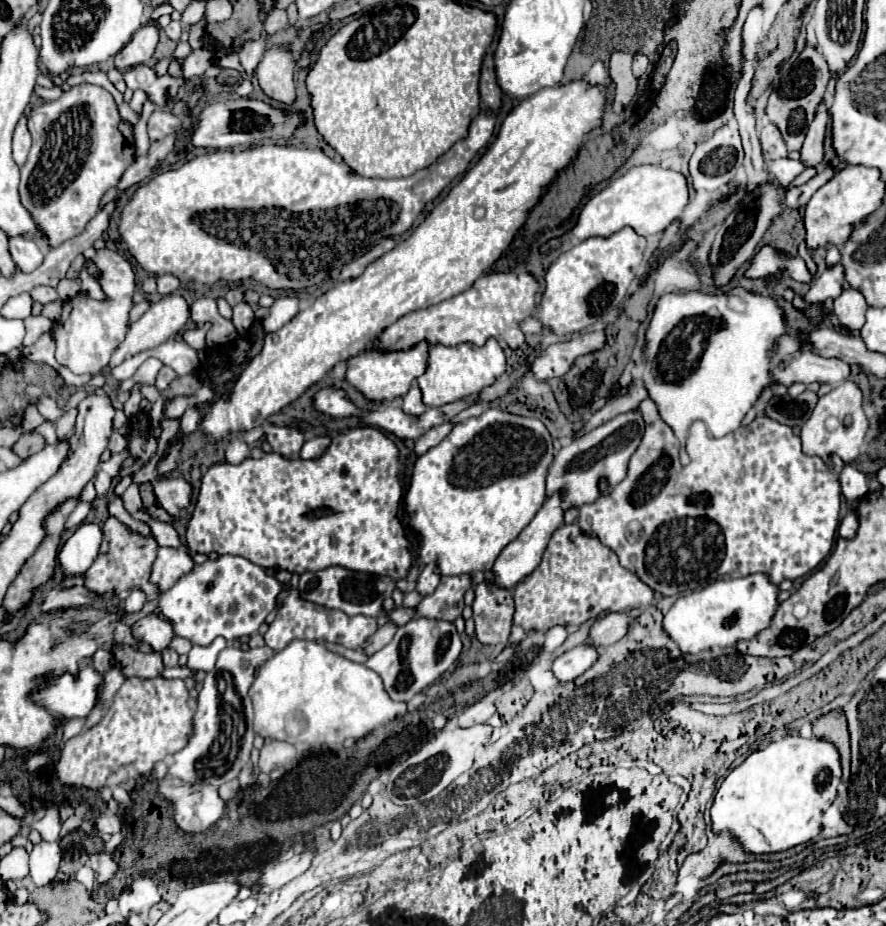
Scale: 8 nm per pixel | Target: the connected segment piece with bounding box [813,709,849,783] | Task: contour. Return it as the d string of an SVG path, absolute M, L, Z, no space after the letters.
M831 711L827 715L823 715L815 727L813 727L813 735L817 739L823 741L831 741L835 745L835 749L839 751L841 757L841 767L843 767L843 783L849 781L849 733L847 733L847 723L843 713Z

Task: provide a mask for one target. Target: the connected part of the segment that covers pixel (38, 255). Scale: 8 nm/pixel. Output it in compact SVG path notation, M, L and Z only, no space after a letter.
M11 237L9 251L21 273L31 273L43 263L41 247L31 237Z

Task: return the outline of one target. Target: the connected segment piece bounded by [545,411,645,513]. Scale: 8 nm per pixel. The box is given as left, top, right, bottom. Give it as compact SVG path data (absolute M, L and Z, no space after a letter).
M627 411L627 413L621 413L619 417L591 429L589 433L573 439L571 445L561 447L547 471L545 501L547 501L547 497L553 497L555 493L559 493L559 489L567 489L567 497L563 497L563 513L567 513L569 509L579 509L585 503L597 501L601 497L601 489L599 489L601 479L605 479L609 489L613 489L627 475L629 459L635 453L641 437L643 437L643 429L645 429L645 423L643 423L641 413Z

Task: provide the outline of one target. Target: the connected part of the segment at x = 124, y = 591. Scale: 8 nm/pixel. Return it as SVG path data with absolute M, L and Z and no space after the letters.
M109 517L105 523L103 523L103 539L107 543L107 551L99 553L97 561L91 565L91 569L83 575L83 581L85 581L85 587L101 597L105 595L113 595L115 599L119 601L125 601L129 597L129 593L133 589L141 589L147 597L147 603L157 599L159 593L155 589L155 585L151 585L149 581L149 575L151 575L151 565L155 561L155 553L159 549L157 541L153 539L153 535L147 539L143 537L141 533L129 529L127 525L123 525L119 519L115 517Z

